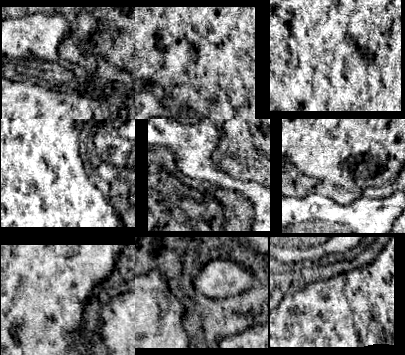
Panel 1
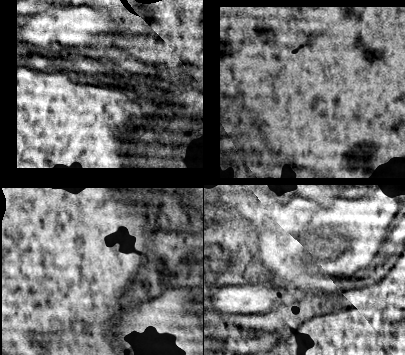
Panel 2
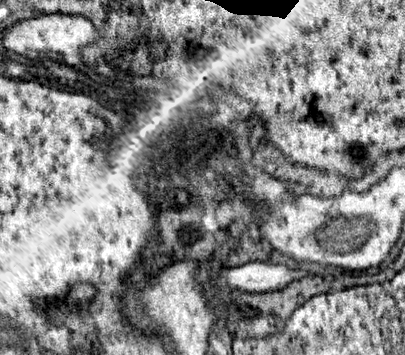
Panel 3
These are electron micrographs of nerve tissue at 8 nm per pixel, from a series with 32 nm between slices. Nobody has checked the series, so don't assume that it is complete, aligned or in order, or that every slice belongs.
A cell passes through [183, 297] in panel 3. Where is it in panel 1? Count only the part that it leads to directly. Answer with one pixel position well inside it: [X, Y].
[144, 317]

